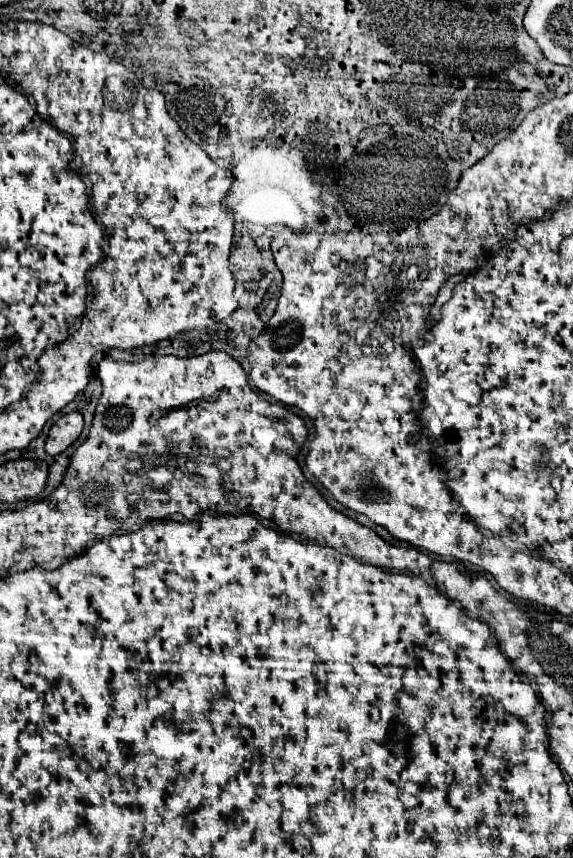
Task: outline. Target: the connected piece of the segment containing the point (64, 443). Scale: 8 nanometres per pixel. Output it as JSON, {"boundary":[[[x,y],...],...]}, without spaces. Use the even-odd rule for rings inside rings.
{"boundary":[[[80,412],[64,414],[62,418],[58,418],[50,428],[50,434],[46,440],[46,452],[52,456],[62,454],[80,436],[82,426],[84,426],[84,420]]]}

